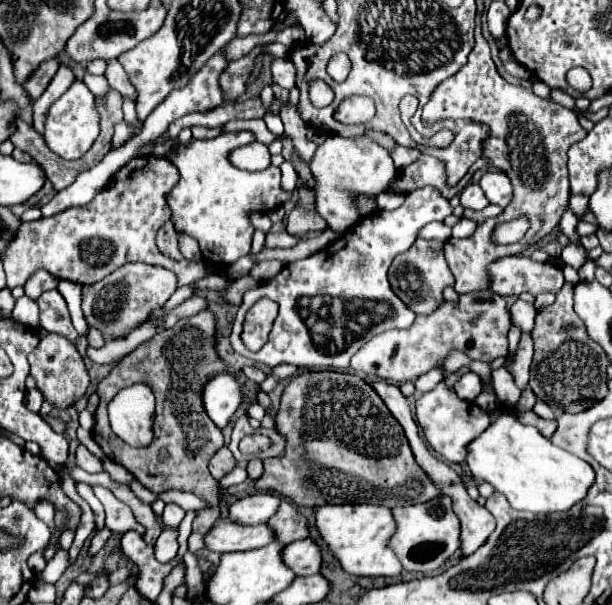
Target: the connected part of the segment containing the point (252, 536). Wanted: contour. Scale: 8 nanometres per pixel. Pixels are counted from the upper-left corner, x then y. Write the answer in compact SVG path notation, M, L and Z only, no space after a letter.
M223 519L205 535L205 545L207 549L217 553L229 553L229 551L259 549L269 545L273 539L275 533L269 529L269 525L249 527Z

